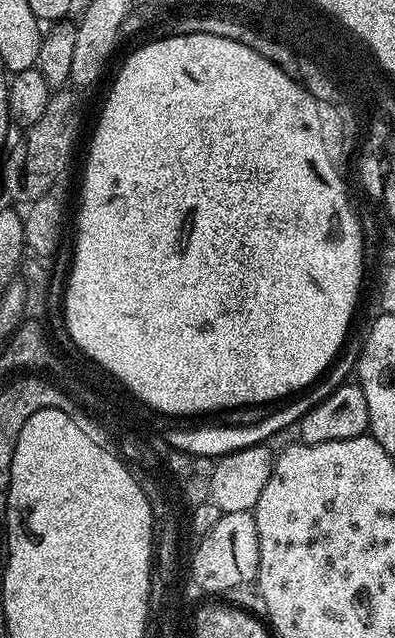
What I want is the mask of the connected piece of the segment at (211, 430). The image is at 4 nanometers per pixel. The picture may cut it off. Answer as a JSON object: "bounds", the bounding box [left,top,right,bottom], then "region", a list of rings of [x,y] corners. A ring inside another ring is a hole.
{"bounds":[168,346,360,459],"region":[[[346,346],[342,355],[326,374],[326,377],[319,384],[316,384],[306,395],[303,395],[308,395],[308,397],[300,396],[298,399],[288,400],[286,404],[282,406],[284,409],[281,410],[280,413],[271,413],[269,415],[267,413],[263,415],[259,421],[252,425],[245,426],[235,426],[230,423],[224,423],[224,425],[209,425],[209,423],[203,423],[200,427],[200,431],[196,434],[190,427],[177,427],[172,433],[169,433],[168,443],[174,446],[183,446],[184,448],[196,448],[196,452],[199,456],[211,456],[218,459],[225,456],[226,453],[241,451],[242,449],[253,447],[254,445],[270,442],[269,439],[274,433],[279,433],[282,429],[289,428],[290,425],[292,428],[292,426],[298,423],[299,420],[307,414],[308,409],[327,398],[339,385],[344,384],[350,378],[348,377],[350,373],[352,376],[352,373],[356,370],[360,352],[358,346]],[[299,399],[300,401],[295,401]]]}

